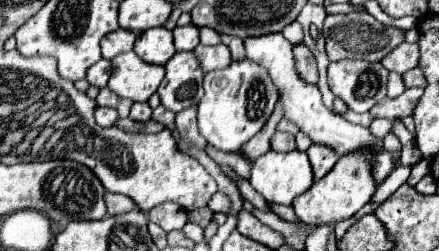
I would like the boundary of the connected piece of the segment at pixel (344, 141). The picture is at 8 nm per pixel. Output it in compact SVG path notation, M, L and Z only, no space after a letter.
M280 32L258 36L258 38L248 38L244 44L246 44L246 58L258 62L264 68L268 68L270 78L278 86L278 94L280 94L280 100L284 104L284 118L288 118L290 122L294 122L296 126L300 126L300 130L306 132L312 138L312 142L326 144L326 146L334 148L338 156L344 156L348 152L354 152L354 150L360 150L360 148L366 148L366 146L370 148L372 146L374 148L374 170L372 170L372 174L374 174L374 178L376 178L378 184L394 170L396 164L392 162L392 154L388 154L384 150L382 140L378 140L376 136L372 136L370 130L366 130L364 126L350 124L340 114L328 110L322 104L322 100L320 100L318 88L314 84L304 82L298 76L296 66L294 66L294 56L292 56L292 44Z

